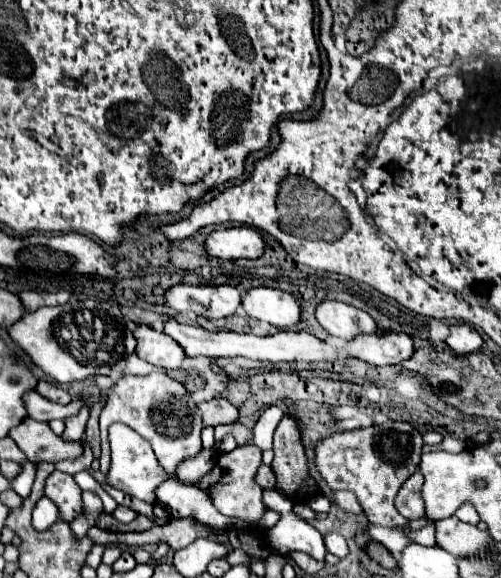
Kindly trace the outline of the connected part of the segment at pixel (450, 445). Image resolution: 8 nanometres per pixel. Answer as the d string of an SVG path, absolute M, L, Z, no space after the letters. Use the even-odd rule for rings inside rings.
M444 437L444 441L440 445L424 445L424 451L432 451L432 449L444 449L444 451L450 451L450 453L460 453L468 447L466 441L458 441L458 439L452 439L452 437Z

